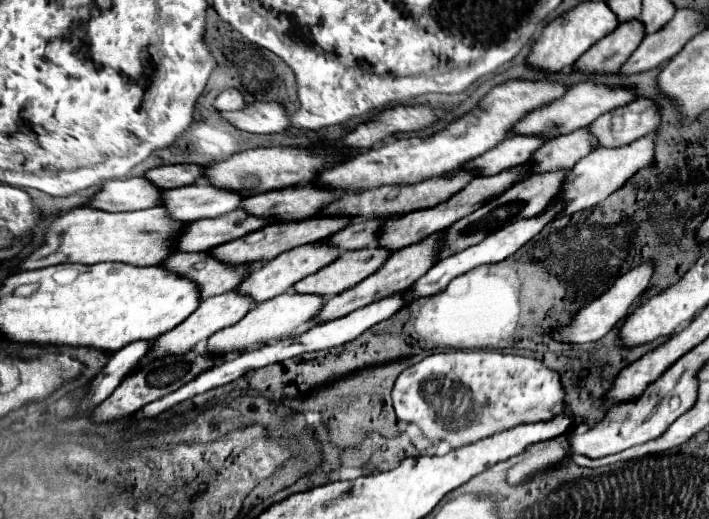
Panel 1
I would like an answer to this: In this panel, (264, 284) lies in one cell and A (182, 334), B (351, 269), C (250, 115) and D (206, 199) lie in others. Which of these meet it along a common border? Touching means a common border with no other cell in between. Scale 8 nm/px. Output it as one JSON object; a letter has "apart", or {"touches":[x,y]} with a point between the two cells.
{"A":{"touches":[246,293]},"B":{"touches":[318,270]},"C":"apart","D":"apart"}

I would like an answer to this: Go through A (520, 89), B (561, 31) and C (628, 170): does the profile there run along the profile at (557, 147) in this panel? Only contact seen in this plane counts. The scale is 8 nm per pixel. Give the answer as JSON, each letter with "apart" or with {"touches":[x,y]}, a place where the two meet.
{"A":"apart","B":"apart","C":{"touches":[584,156]}}

